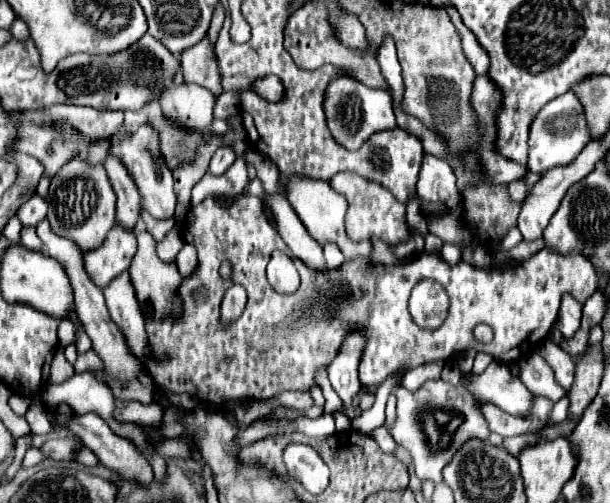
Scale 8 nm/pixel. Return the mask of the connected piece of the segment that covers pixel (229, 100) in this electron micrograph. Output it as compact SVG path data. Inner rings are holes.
M222 93L216 101L216 109L214 109L214 117L226 119L230 115L234 115L234 111L240 109L240 97L236 97L236 93Z

